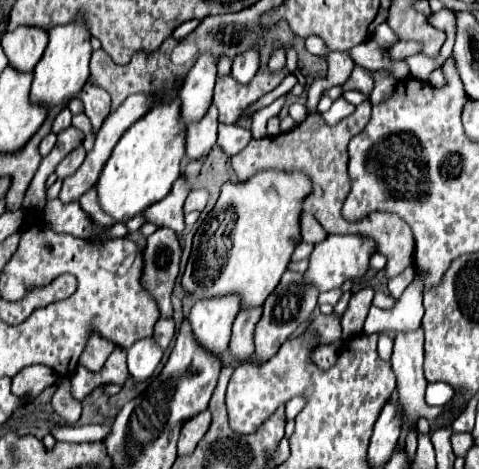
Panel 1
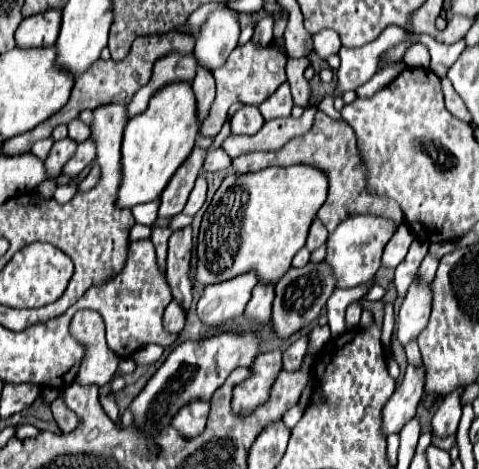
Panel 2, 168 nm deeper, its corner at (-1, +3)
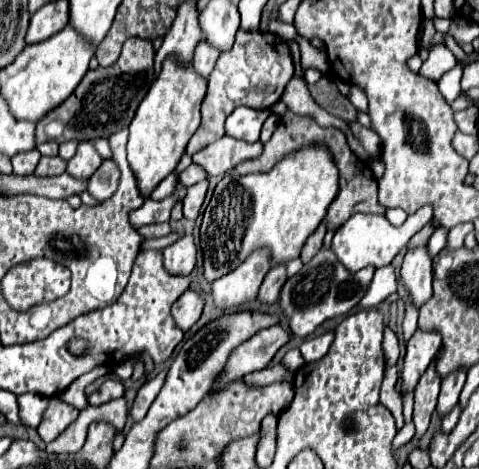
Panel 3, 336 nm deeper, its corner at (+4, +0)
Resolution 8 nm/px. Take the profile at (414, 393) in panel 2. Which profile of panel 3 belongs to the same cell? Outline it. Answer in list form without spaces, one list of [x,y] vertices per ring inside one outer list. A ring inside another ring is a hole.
[[[416,330],[416,334],[408,340],[402,366],[402,394],[408,394],[416,388],[420,376],[426,372],[432,358],[436,356],[440,342],[442,342],[440,334],[422,332],[422,330]]]

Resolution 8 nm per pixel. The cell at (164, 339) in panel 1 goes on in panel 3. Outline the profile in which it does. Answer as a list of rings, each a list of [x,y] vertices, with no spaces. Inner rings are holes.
[[[186,290],[174,304],[172,304],[172,318],[180,330],[188,330],[202,314],[202,298],[194,290]]]

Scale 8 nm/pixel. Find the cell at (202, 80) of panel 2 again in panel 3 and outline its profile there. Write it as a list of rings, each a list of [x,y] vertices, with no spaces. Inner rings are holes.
[[[202,40],[202,42],[196,46],[196,54],[194,54],[192,66],[194,66],[194,70],[196,70],[200,76],[208,78],[210,72],[214,70],[214,64],[216,64],[218,56],[220,56],[220,52],[218,52],[216,48],[208,46],[208,44]]]

